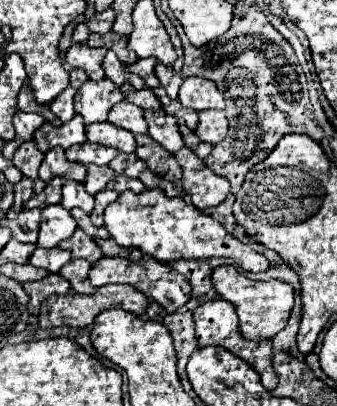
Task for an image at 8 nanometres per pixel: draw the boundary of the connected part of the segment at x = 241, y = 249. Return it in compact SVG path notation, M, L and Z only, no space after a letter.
M159 188L145 190L141 194L119 194L119 198L105 208L105 228L119 246L139 248L143 254L149 254L159 262L173 262L177 258L191 260L225 256L233 258L239 268L249 272L263 272L269 268L269 262L263 254L257 254L247 244L227 234L227 230L217 220L203 214L193 204L187 204L183 198L165 196L165 192Z

